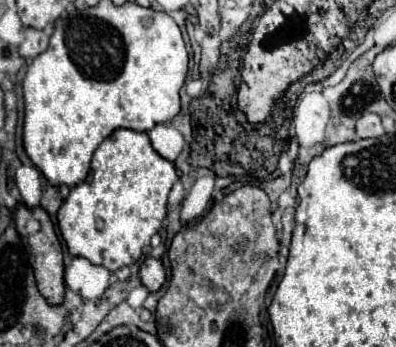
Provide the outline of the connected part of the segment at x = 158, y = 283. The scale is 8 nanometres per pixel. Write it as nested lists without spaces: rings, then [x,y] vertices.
[[[146,257],[144,263],[140,265],[140,279],[148,291],[158,291],[166,281],[166,271],[162,261],[154,257]]]

